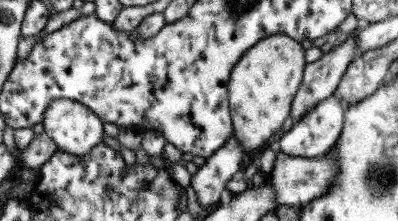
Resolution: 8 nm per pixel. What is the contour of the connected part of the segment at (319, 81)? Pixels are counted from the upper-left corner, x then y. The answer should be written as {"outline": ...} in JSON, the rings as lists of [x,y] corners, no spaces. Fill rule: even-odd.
{"outline":[[[348,35],[339,47],[321,55],[321,58],[307,63],[303,70],[303,81],[291,105],[291,120],[297,122],[318,102],[333,95],[344,69],[355,59],[357,46],[354,36]]]}

